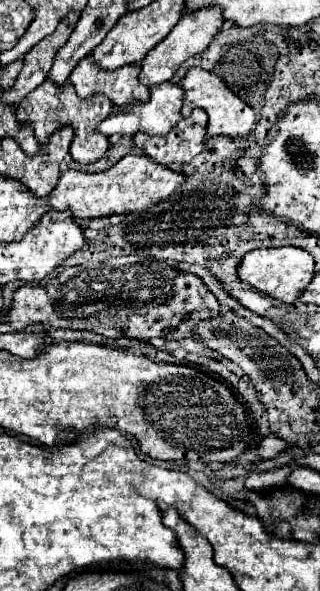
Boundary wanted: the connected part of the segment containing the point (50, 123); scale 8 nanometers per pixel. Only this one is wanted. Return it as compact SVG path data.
M44 81L44 85L40 85L34 93L30 93L16 107L16 117L22 125L28 125L30 129L34 129L34 135L40 145L44 145L44 141L48 141L48 137L60 125L72 125L72 129L74 129L74 139L72 139L72 149L70 149L72 159L82 165L88 165L88 163L96 163L98 159L106 157L106 153L110 149L108 137L104 137L98 131L100 121L104 121L104 117L108 117L110 111L112 111L112 103L104 95L94 95L92 99L84 101L84 99L78 99L74 87L68 81L64 83L64 87L60 91L52 81Z

